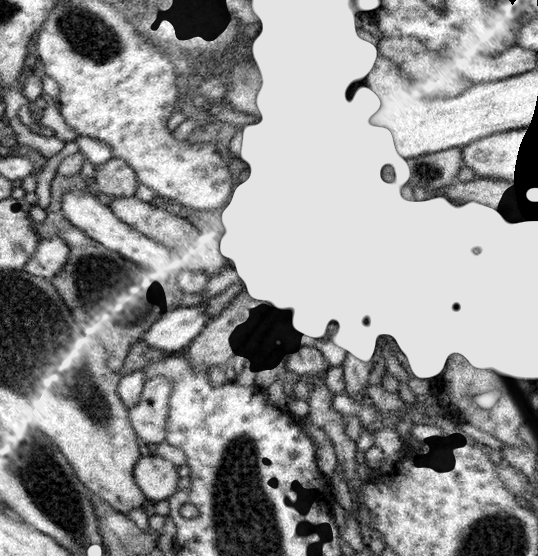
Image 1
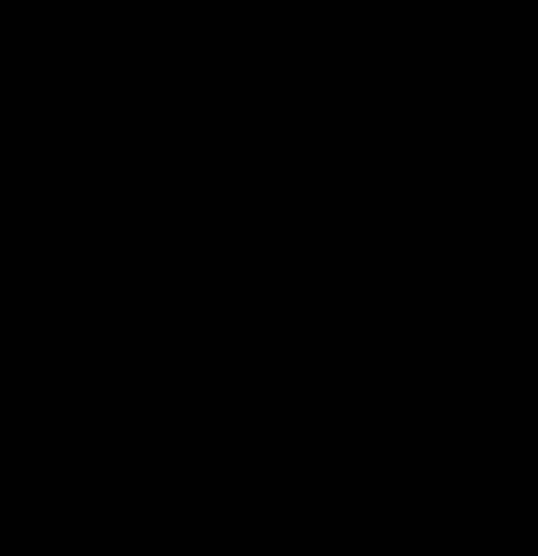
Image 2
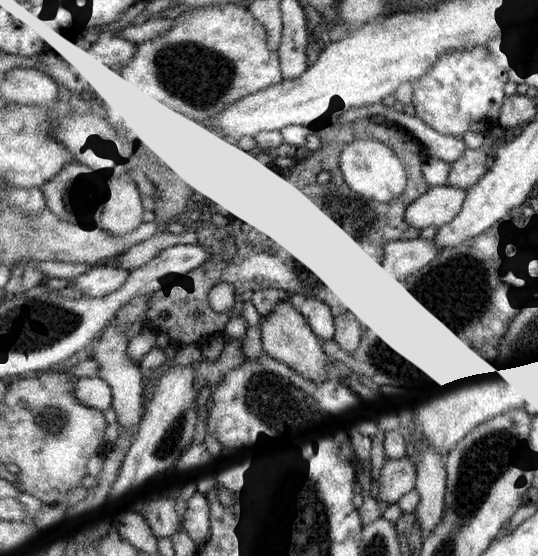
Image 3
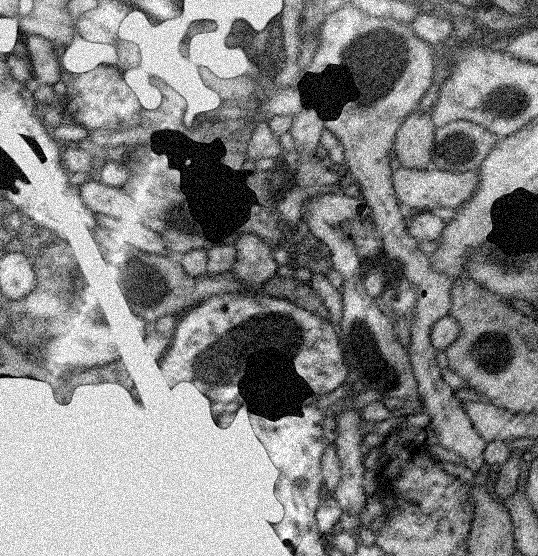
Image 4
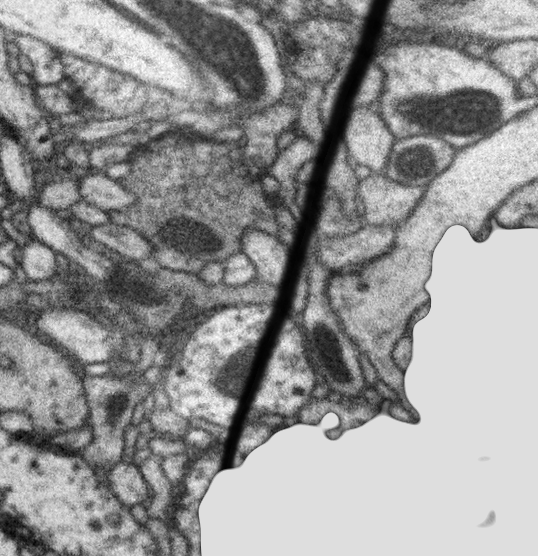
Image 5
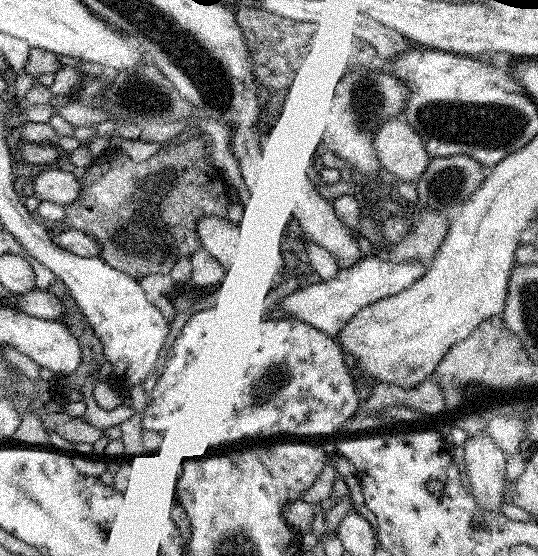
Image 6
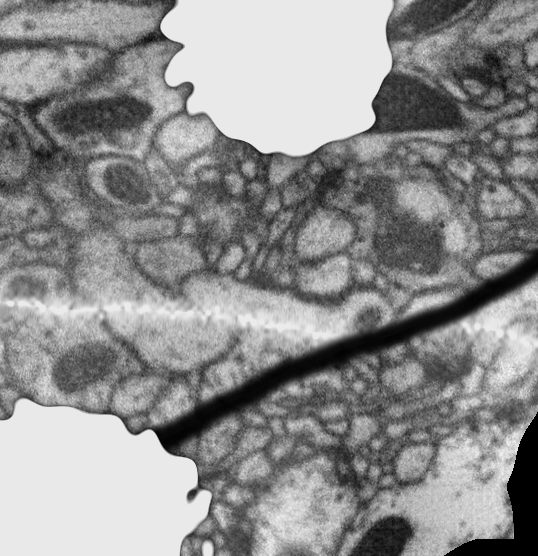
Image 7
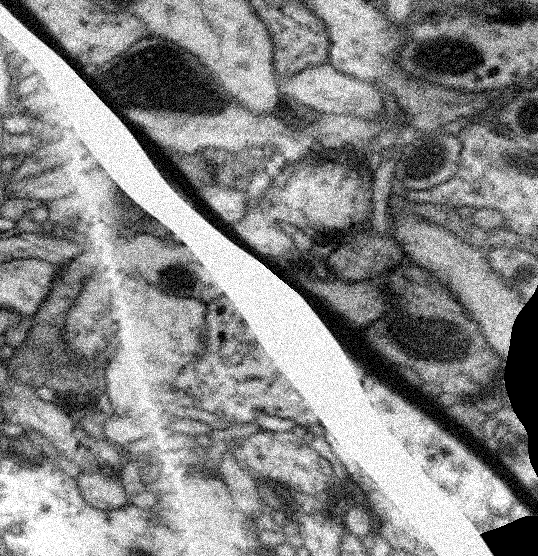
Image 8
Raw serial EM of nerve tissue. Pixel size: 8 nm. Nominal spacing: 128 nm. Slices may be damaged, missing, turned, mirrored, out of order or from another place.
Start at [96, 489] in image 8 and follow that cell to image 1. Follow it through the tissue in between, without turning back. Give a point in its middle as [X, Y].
[157, 478]

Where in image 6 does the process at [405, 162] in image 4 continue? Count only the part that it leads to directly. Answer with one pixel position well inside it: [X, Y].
[398, 149]

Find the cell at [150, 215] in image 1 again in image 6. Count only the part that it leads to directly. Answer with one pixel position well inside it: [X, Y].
[56, 186]

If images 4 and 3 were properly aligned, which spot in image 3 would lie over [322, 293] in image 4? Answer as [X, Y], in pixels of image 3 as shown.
[221, 340]

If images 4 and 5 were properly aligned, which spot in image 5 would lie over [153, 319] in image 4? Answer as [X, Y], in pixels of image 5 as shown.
[159, 333]

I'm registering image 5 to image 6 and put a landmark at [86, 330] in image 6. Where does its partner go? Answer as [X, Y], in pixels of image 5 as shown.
[104, 319]

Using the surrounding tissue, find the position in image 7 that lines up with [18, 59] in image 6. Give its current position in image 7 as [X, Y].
[532, 70]

